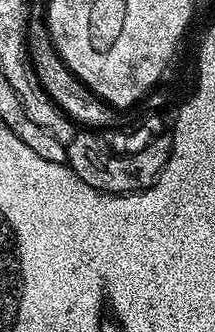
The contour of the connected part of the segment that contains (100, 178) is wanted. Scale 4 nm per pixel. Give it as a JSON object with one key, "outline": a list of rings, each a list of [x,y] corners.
{"outline":[[[94,131],[75,132],[72,143],[66,147],[65,164],[88,187],[96,187],[104,193],[139,193],[153,185],[158,173],[164,167],[168,155],[172,151],[173,136],[168,139],[147,140],[147,145],[139,153],[131,152],[129,155],[115,155],[103,152],[103,140],[94,141]]]}

